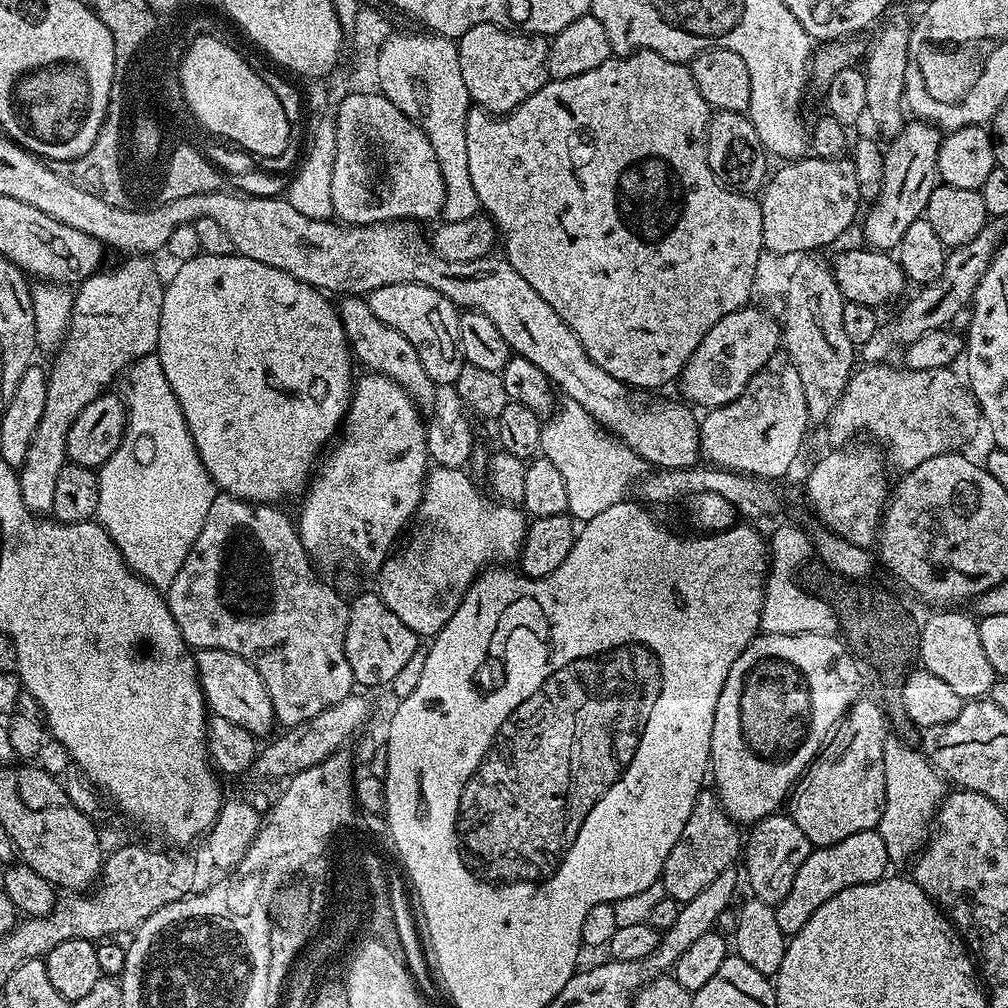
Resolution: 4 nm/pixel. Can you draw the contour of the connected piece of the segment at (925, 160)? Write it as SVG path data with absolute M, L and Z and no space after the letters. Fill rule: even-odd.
M913 119L911 122L905 123L904 129L899 132L898 135L891 137L887 141L886 147L884 148L884 173L882 174L882 190L878 194L876 200L871 201L868 213L865 211L862 216L862 224L864 220L864 240L863 243L869 248L877 250L894 250L902 242L902 234L906 234L907 228L912 223L923 217L924 211L926 210L926 202L930 202L930 194L934 194L937 183L940 180L940 171L938 170L938 150L940 149L940 141L942 139L941 129L937 128L935 124L929 124L927 120Z

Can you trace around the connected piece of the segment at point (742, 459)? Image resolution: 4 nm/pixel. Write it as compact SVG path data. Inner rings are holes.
M782 350L776 351L768 363L747 382L739 397L719 408L709 409L704 416L700 420L700 448L703 457L715 467L765 480L775 480L787 472L804 444L811 423L797 367Z

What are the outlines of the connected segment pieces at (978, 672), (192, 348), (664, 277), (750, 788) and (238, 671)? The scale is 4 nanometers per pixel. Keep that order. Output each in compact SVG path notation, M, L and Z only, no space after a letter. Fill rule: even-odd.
M936 610L932 617L923 621L920 630L919 663L930 674L942 678L965 702L987 697L998 679L990 666L978 635L978 620L960 610Z
M201 254L192 260L183 261L177 268L180 269L173 274L172 281L167 281L164 290L155 355L160 357L162 370L166 370L166 382L170 382L170 390L174 390L178 398L178 406L182 406L182 414L186 418L186 426L198 450L198 458L202 458L217 489L239 500L248 500L251 504L275 505L277 502L284 502L280 500L286 499L287 496L299 497L307 489L314 475L314 465L318 457L343 425L344 417L348 415L348 406L352 402L354 357L348 346L346 330L336 312L336 304L328 301L331 299L320 289L286 274L286 270L274 270L274 266L266 266L266 262L254 262L254 258L246 258L239 254Z
M643 50L608 60L602 66L594 66L594 70L586 70L586 74L578 74L574 78L549 79L548 83L543 84L534 94L530 94L530 98L526 98L526 102L522 102L513 112L501 115L499 118L494 118L493 113L485 112L484 109L475 106L468 110L468 117L466 118L466 154L470 165L470 182L474 182L474 194L478 194L481 209L486 213L488 219L496 225L497 233L503 237L503 255L510 262L510 266L514 266L514 270L518 270L518 274L522 274L522 278L526 278L526 282L530 282L530 286L534 286L534 290L538 290L538 294L542 294L542 298L546 298L546 302L550 302L550 306L554 306L554 314L558 314L558 318L562 318L562 322L566 322L566 326L570 326L570 330L574 330L578 342L582 342L582 350L586 350L588 357L598 366L602 366L602 370L606 370L606 374L618 378L622 383L631 386L633 389L660 388L663 384L670 383L671 380L673 383L686 366L690 356L694 354L694 350L698 350L698 342L702 342L702 338L706 338L710 326L714 326L724 315L745 307L751 301L748 299L754 296L752 283L755 278L755 266L758 265L760 253L765 250L764 239L762 238L760 202L759 199L753 198L751 195L734 192L731 188L721 184L714 174L714 170L710 170L710 162L708 161L709 119L710 109L708 103L702 98L702 94L698 94L698 86L694 86L691 67L687 63L678 60L662 58L657 52Z
M765 632L758 634L738 654L738 662L730 666L730 674L726 674L726 686L722 686L722 694L718 694L718 710L714 710L714 730L710 734L710 776L716 779L715 795L720 797L720 804L726 810L730 819L735 820L740 826L753 826L760 819L775 813L780 803L785 803L786 797L795 788L797 780L804 775L804 771L815 760L821 748L831 737L835 727L844 719L849 708L861 699L860 668L857 657L850 651L847 643L839 635L824 635L822 633L796 633L776 634Z
M202 648L195 653L196 673L200 679L200 688L204 691L204 702L212 716L226 718L237 726L250 730L257 738L273 735L276 715L270 702L270 694L262 682L262 674L246 662L238 654L230 654L230 650L214 650Z

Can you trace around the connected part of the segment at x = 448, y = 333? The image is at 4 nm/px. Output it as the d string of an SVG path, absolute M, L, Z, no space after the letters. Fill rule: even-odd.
M395 284L378 286L378 290L367 293L366 299L377 318L382 318L386 326L394 326L394 330L405 336L414 350L418 350L418 358L422 358L422 366L435 384L455 385L465 362L458 338L460 312L450 298L425 284Z

